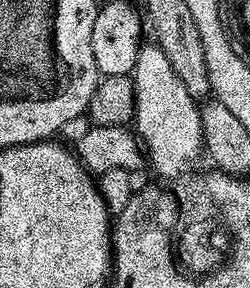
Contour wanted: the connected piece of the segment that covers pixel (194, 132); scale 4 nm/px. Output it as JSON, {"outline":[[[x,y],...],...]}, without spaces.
{"outline":[[[155,43],[141,47],[130,75],[134,86],[134,131],[146,153],[147,167],[152,167],[164,180],[176,180],[186,175],[204,152],[198,102],[186,94],[186,86],[182,86],[166,54]]]}

